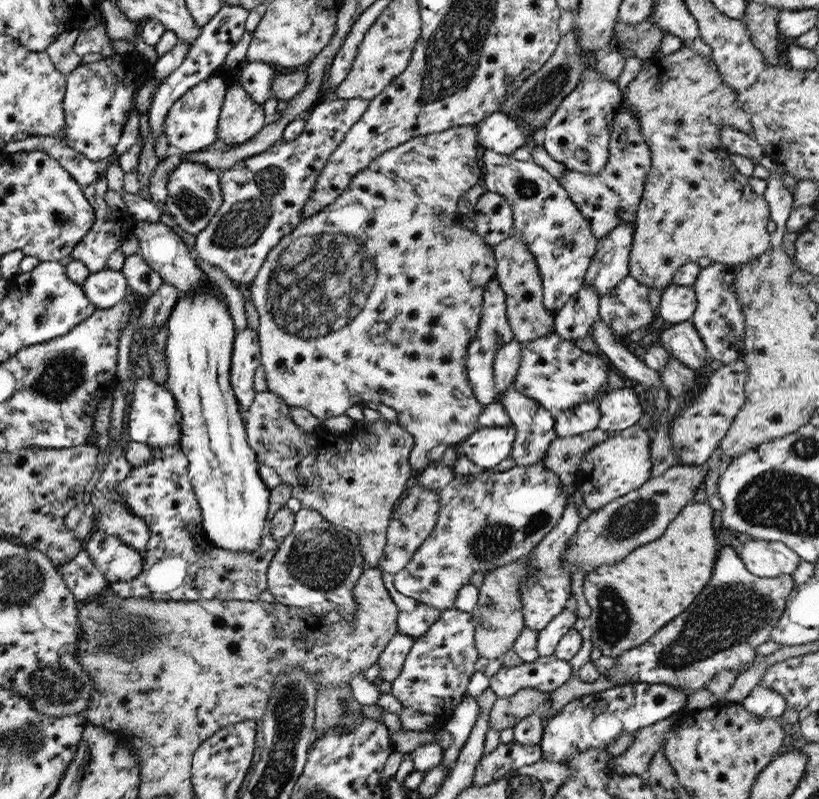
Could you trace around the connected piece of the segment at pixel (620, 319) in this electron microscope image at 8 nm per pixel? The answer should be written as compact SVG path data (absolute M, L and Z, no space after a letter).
M627 275L609 292L599 297L599 318L614 336L629 334L652 323L652 309L647 296L648 287Z

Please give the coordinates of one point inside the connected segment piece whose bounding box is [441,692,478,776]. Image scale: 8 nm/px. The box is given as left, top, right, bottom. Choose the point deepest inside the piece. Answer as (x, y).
(460, 723)

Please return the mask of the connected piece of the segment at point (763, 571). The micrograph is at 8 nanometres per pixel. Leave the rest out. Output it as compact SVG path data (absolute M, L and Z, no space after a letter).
M751 539L739 548L737 555L745 570L761 578L791 575L800 559L781 542Z

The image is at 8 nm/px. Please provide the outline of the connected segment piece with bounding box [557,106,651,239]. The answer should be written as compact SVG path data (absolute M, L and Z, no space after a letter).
M621 107L614 114L610 127L608 160L606 166L597 174L564 169L558 183L575 204L581 216L587 220L590 231L596 239L607 236L620 223L617 210L627 210L641 201L644 182L651 166L651 153L647 143L640 136L638 120L630 108Z

